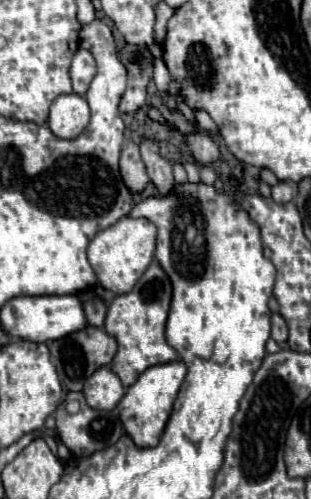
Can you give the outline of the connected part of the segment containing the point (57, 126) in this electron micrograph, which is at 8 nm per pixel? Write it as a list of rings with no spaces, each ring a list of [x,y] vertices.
[[[69,93],[69,95],[59,95],[59,99],[51,103],[47,125],[55,137],[75,139],[77,135],[83,133],[87,123],[89,123],[89,105],[85,97]]]

